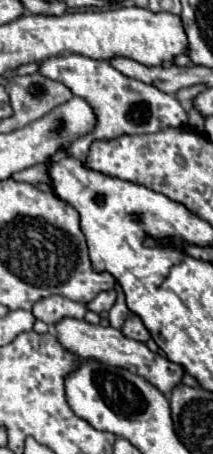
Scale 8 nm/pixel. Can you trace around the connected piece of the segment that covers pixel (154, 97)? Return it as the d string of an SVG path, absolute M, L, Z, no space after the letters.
M65 54L65 56L43 60L39 64L39 74L43 74L45 78L63 82L67 88L71 88L75 96L83 96L95 108L95 114L99 118L95 130L83 136L81 140L75 140L73 144L69 144L65 150L73 158L81 160L81 156L85 156L85 152L89 150L89 144L95 138L111 140L113 136L121 136L125 132L157 132L169 126L187 126L187 112L175 96L169 96L145 82L123 76L105 60L89 60L87 56Z

